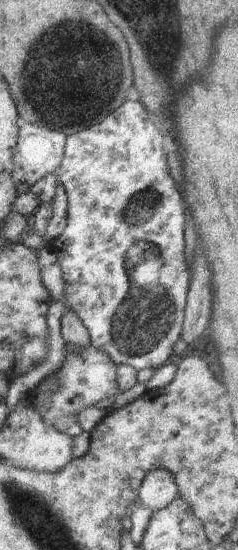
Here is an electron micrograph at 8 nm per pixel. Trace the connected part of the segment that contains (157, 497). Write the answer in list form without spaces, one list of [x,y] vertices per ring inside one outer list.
[[[154,470],[154,472],[149,472],[143,480],[140,494],[139,499],[142,506],[159,511],[180,496],[180,490],[176,478],[171,472]]]

